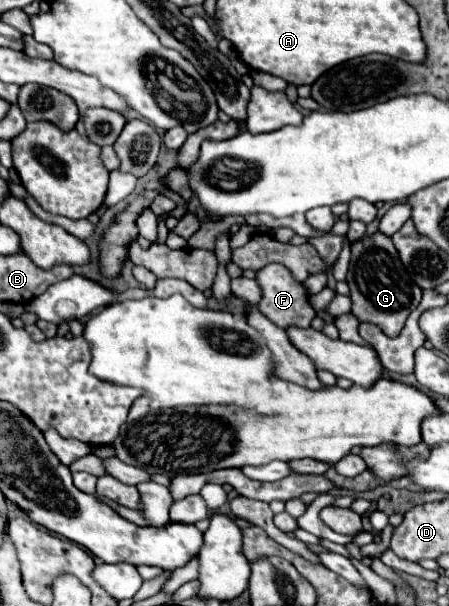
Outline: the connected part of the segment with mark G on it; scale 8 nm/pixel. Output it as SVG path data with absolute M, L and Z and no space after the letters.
M375 232L373 236L365 236L351 244L351 262L347 284L351 288L351 314L359 322L377 324L387 336L397 336L411 314L411 310L421 302L421 290L405 272L397 248L389 236L383 232Z

